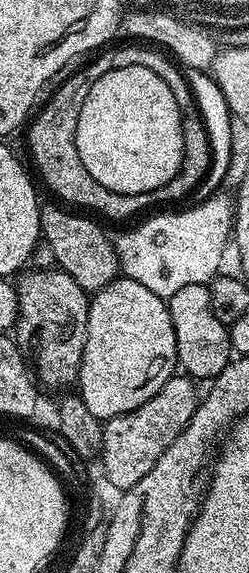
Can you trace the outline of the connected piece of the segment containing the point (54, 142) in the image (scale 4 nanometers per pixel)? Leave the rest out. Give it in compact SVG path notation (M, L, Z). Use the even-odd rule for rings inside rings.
M143 44L127 45L131 46L119 46L116 50L107 48L96 53L90 59L91 63L83 64L56 91L50 92L49 97L38 107L37 113L30 119L29 125L26 127L26 130L28 129L27 146L31 149L32 160L35 161L36 171L34 170L34 173L36 175L39 173L43 177L44 184L60 199L55 198L68 207L90 212L100 219L112 218L115 222L121 221L122 218L131 218L134 214L142 215L144 213L142 210L146 206L155 206L158 202L175 202L178 198L183 197L187 198L202 182L211 166L209 135L198 112L198 106L194 102L194 96L191 94L184 71L166 53L160 52L158 49L148 48ZM122 66L140 66L149 68L149 72L157 72L157 76L161 76L161 80L165 80L165 84L169 84L169 92L173 92L173 100L177 100L177 108L181 116L181 128L183 129L181 168L177 172L177 176L173 176L173 180L169 180L169 184L148 194L122 194L106 190L101 184L97 184L97 180L93 180L93 176L89 176L89 172L85 172L85 168L81 164L81 156L77 156L77 140L75 139L77 120L81 116L81 107L85 105L85 96L89 96L89 88L93 88L93 84L97 80L101 80L101 76L105 76L105 72L116 70Z

